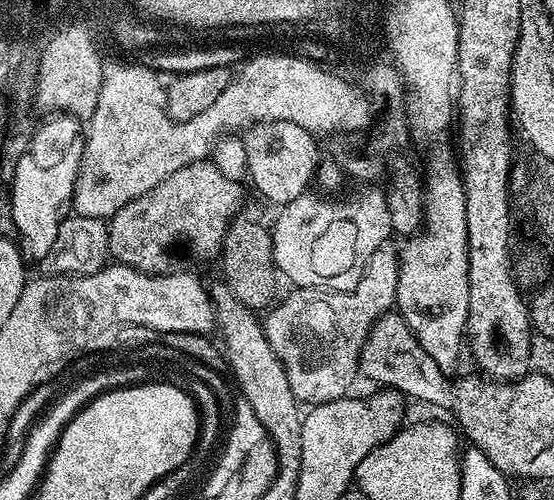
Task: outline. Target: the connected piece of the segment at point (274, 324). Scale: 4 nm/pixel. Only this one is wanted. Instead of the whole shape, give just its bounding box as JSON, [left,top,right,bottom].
[263,247,398,405]

